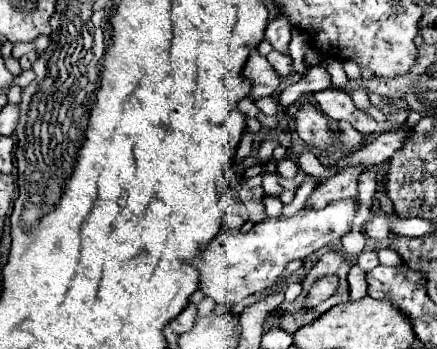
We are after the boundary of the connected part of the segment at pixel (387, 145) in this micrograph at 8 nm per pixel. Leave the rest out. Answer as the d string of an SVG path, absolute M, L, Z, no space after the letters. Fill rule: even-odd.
M402 126L400 132L382 132L376 138L372 138L366 146L362 146L358 152L348 154L346 158L342 158L340 162L334 164L334 170L340 172L348 166L374 166L374 164L382 164L386 160L392 158L392 154L404 144L406 134L410 132L408 126Z

